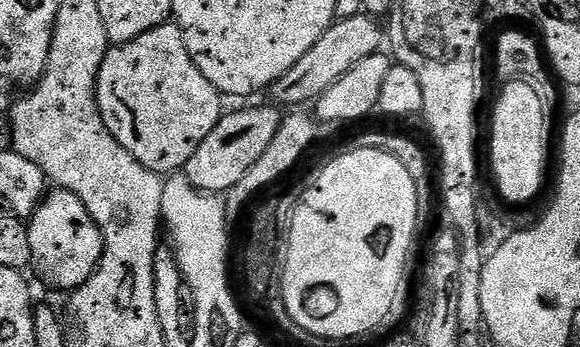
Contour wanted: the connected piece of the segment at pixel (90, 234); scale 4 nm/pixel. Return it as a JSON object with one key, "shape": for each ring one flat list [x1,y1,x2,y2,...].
{"shape":[[63,188,51,189,42,205,29,217,28,225,33,269,38,269,39,276,48,285,73,292,96,273,102,258,102,230,78,194]]}

